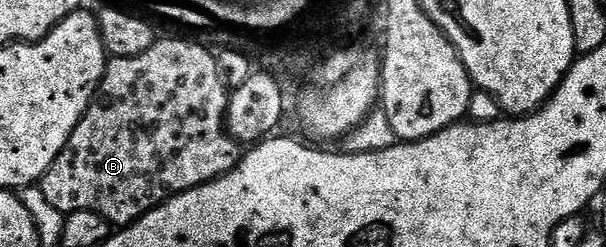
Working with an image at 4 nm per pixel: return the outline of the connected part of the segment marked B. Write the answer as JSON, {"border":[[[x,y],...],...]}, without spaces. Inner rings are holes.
{"border":[[[157,38],[154,39],[152,46],[143,50],[143,54],[139,54],[135,58],[112,57],[106,63],[105,73],[99,82],[97,93],[94,94],[93,101],[87,106],[79,126],[75,126],[71,138],[67,138],[67,146],[63,146],[59,158],[55,158],[55,162],[51,162],[51,166],[39,181],[44,198],[47,198],[47,202],[60,212],[68,214],[79,210],[91,210],[109,221],[110,225],[128,226],[173,196],[209,184],[218,176],[227,175],[236,164],[240,164],[243,155],[242,145],[227,131],[230,99],[231,92],[225,87],[225,80],[219,74],[216,55],[212,51],[209,53],[203,45],[196,44],[193,40],[161,40],[161,38]]]}

